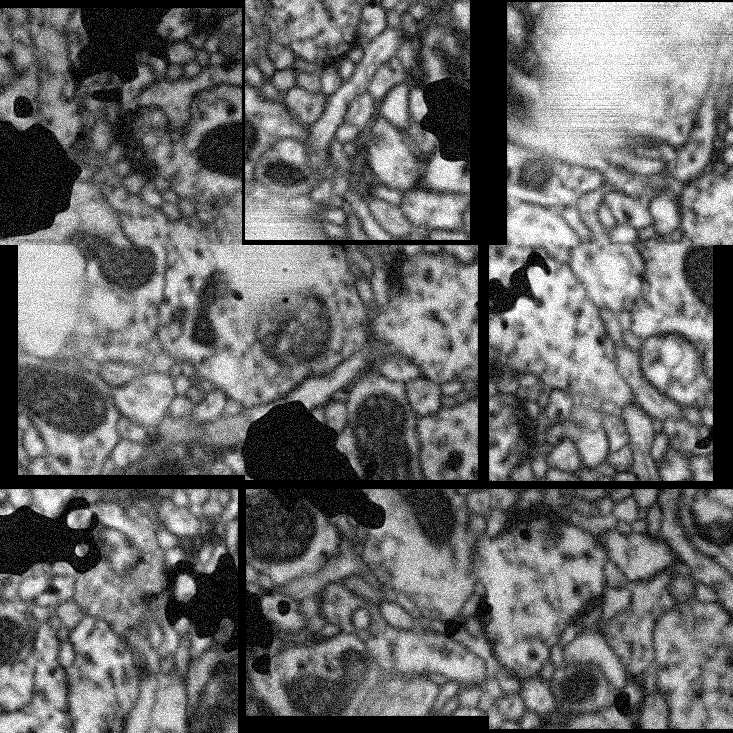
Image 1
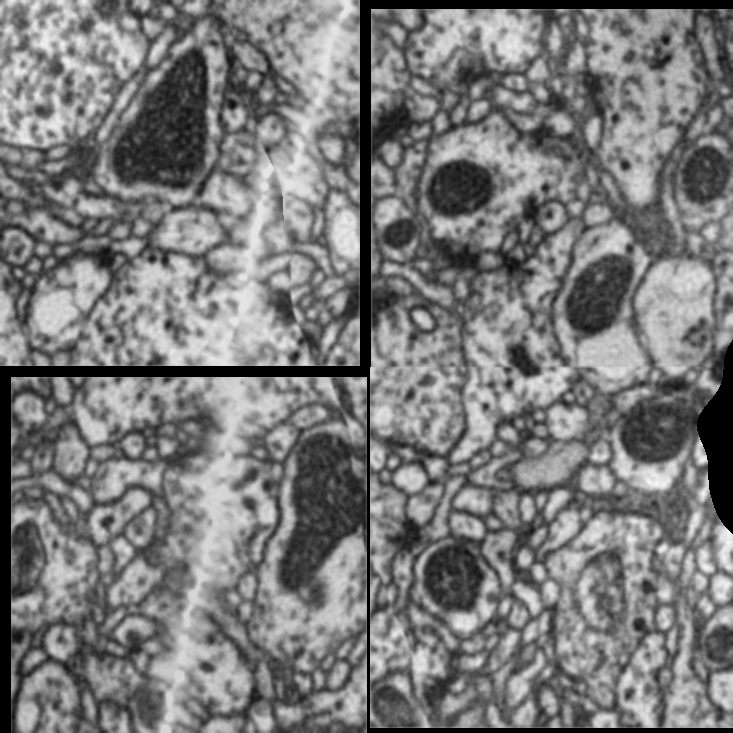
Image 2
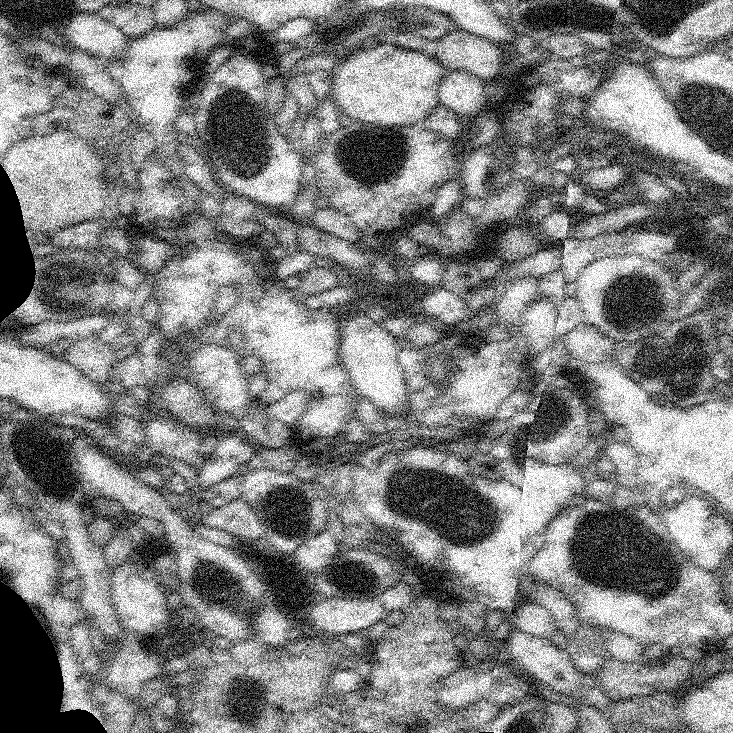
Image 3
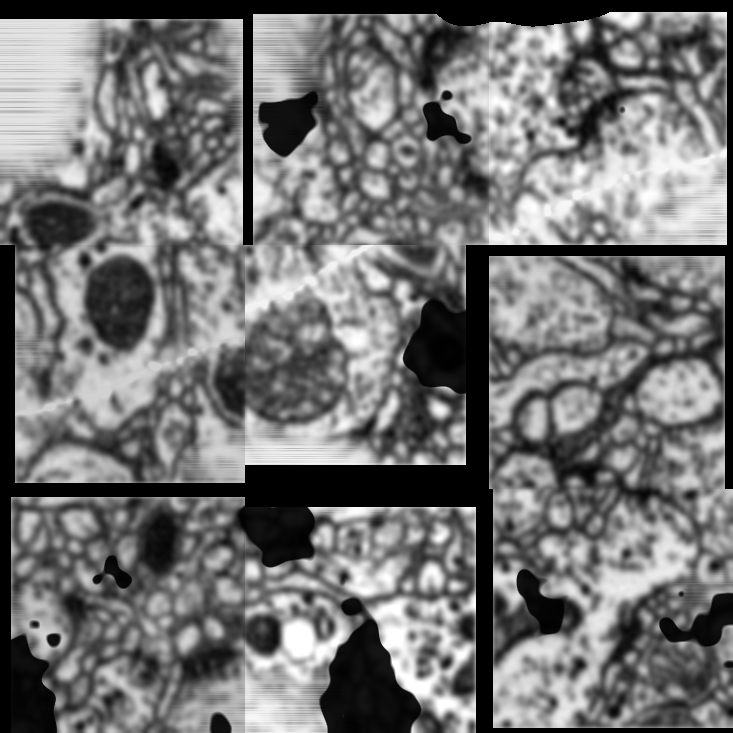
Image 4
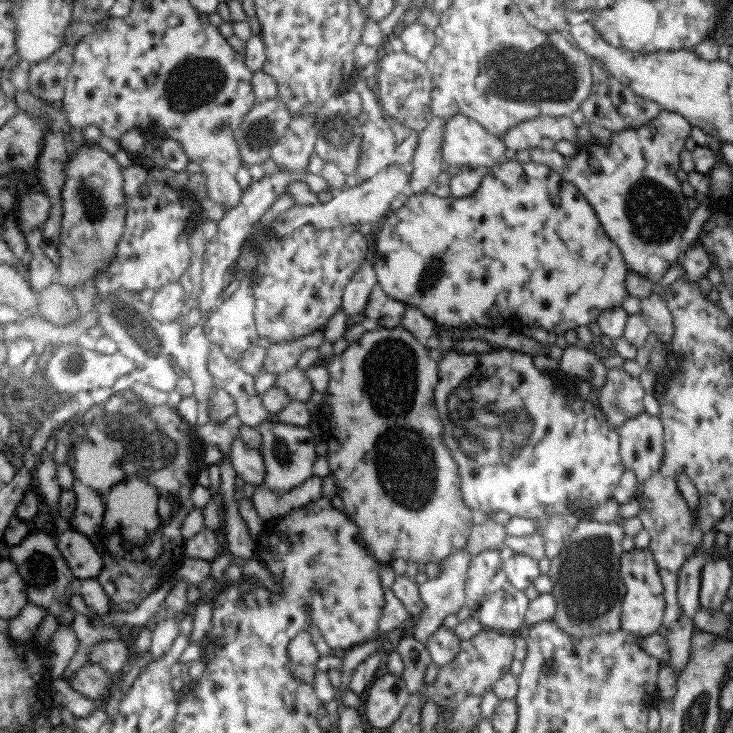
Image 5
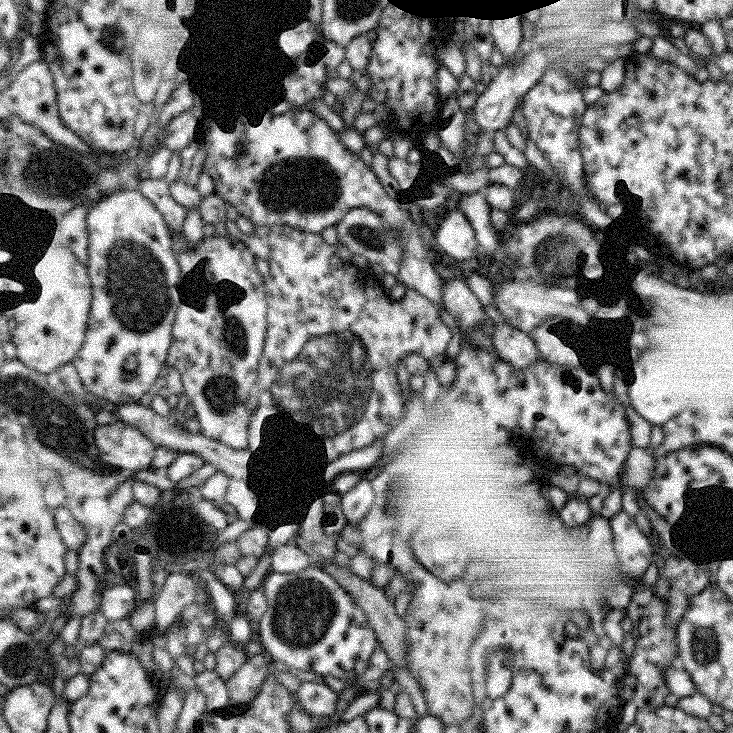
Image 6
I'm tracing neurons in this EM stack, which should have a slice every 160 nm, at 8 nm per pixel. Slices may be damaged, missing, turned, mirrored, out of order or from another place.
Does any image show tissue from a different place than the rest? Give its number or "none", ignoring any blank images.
3

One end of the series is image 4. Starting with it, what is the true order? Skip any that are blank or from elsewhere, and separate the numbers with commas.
4, 6, 1, 2, 5

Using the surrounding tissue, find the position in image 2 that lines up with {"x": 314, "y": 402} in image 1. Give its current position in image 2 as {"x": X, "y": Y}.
{"x": 389, "y": 454}

